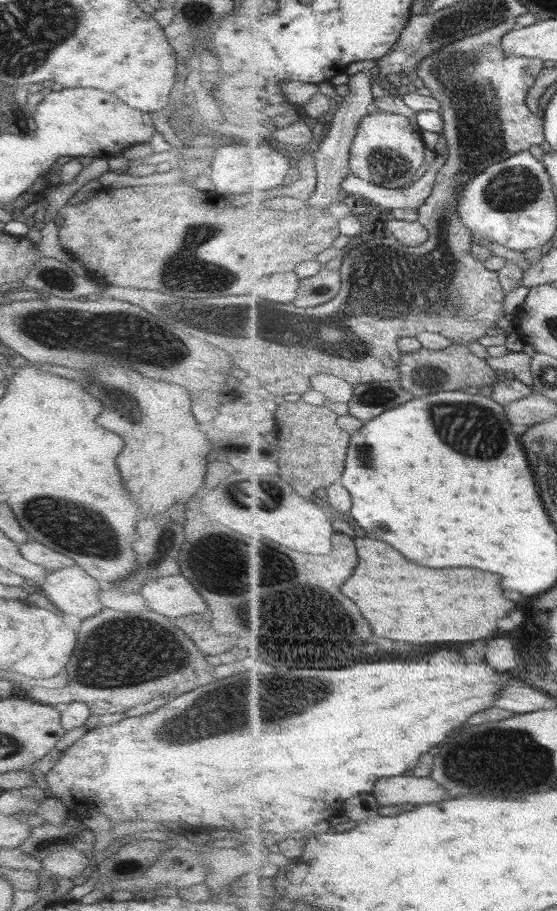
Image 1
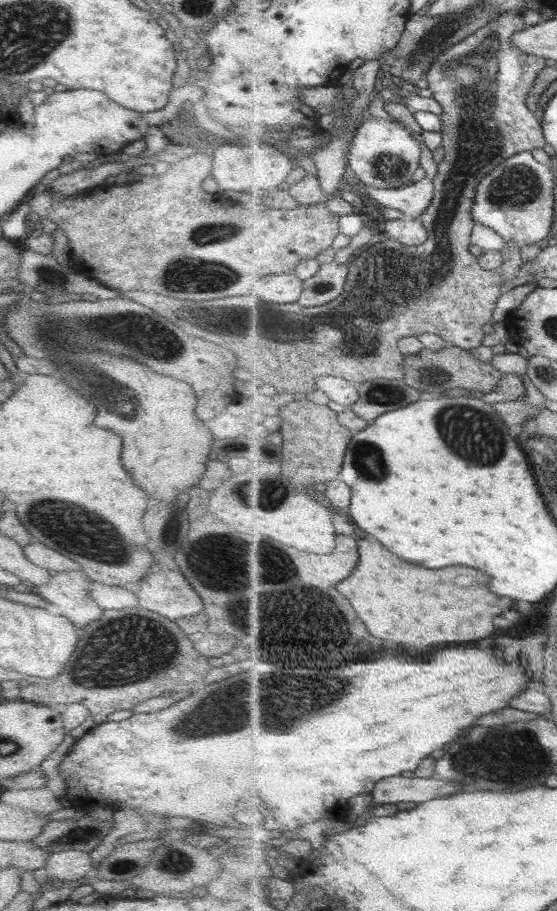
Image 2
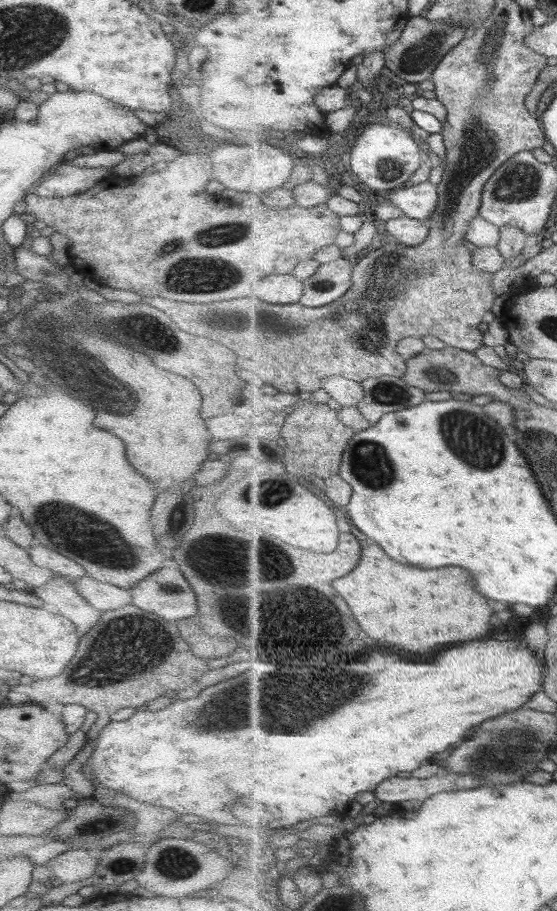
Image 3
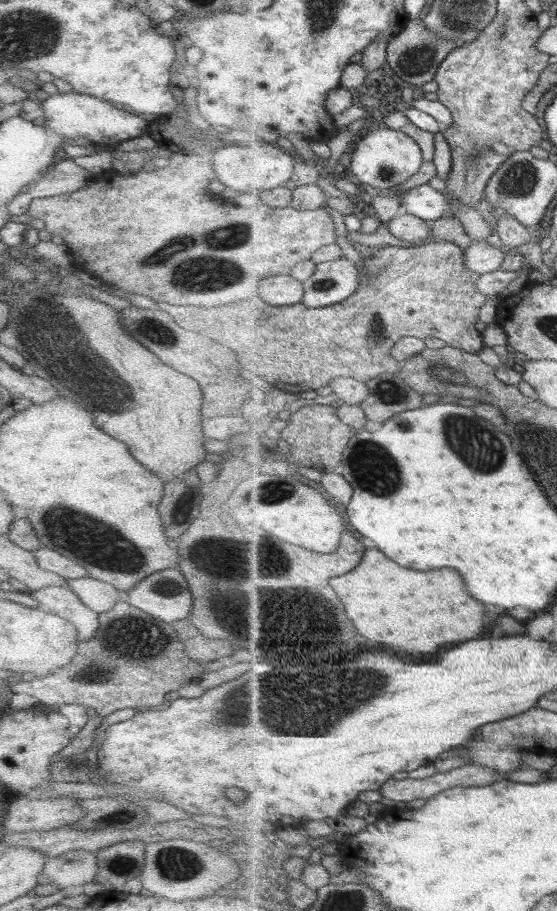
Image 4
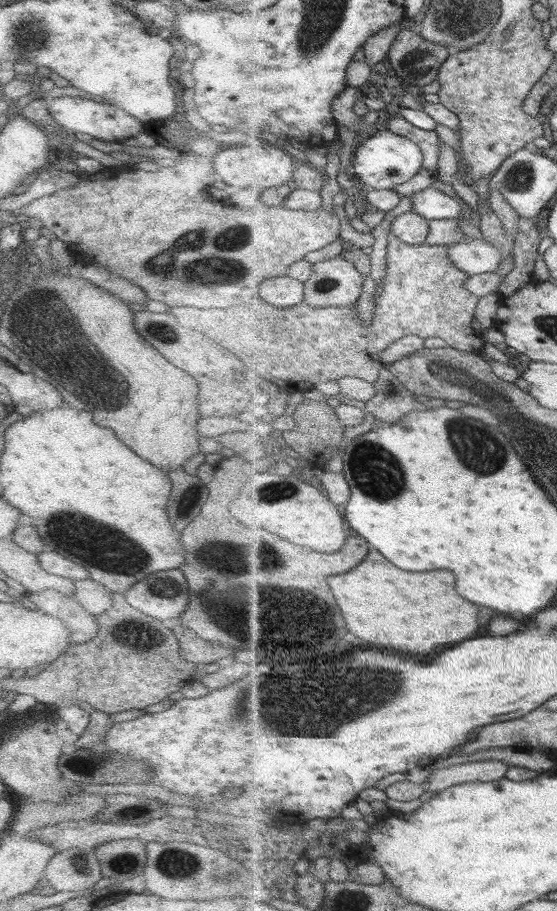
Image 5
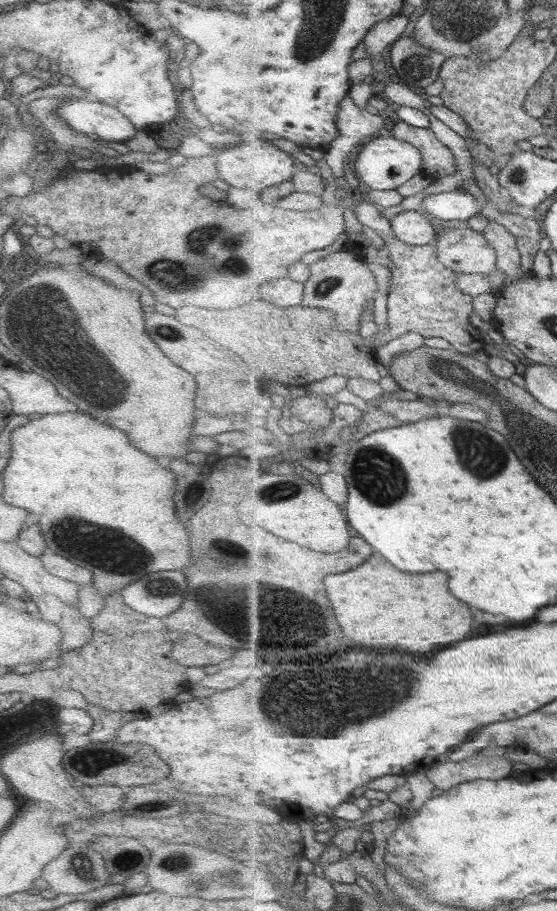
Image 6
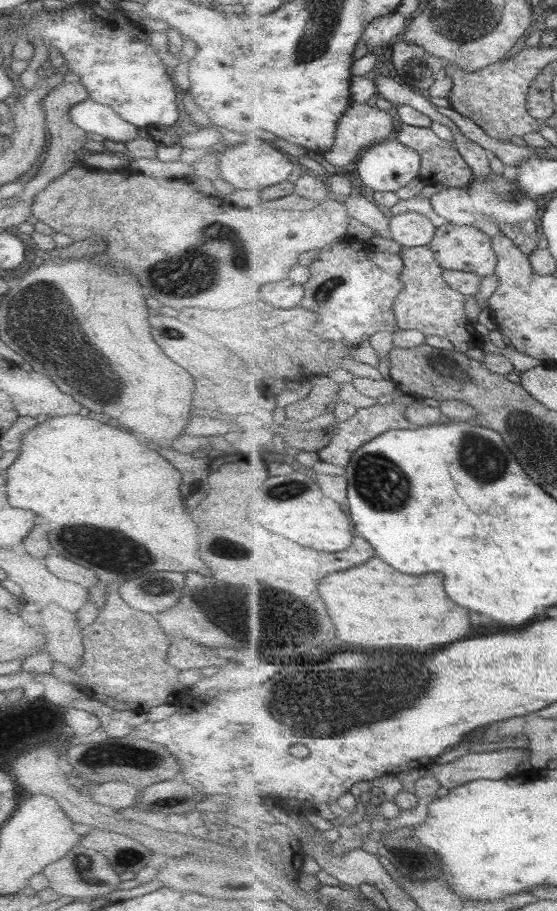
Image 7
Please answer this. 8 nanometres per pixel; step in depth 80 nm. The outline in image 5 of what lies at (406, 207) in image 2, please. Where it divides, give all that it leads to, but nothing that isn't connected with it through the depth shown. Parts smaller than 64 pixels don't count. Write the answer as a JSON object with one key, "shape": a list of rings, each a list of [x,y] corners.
{"shape":[[[425,187],[411,196],[413,210],[428,220],[458,218],[461,203],[433,187]]]}

